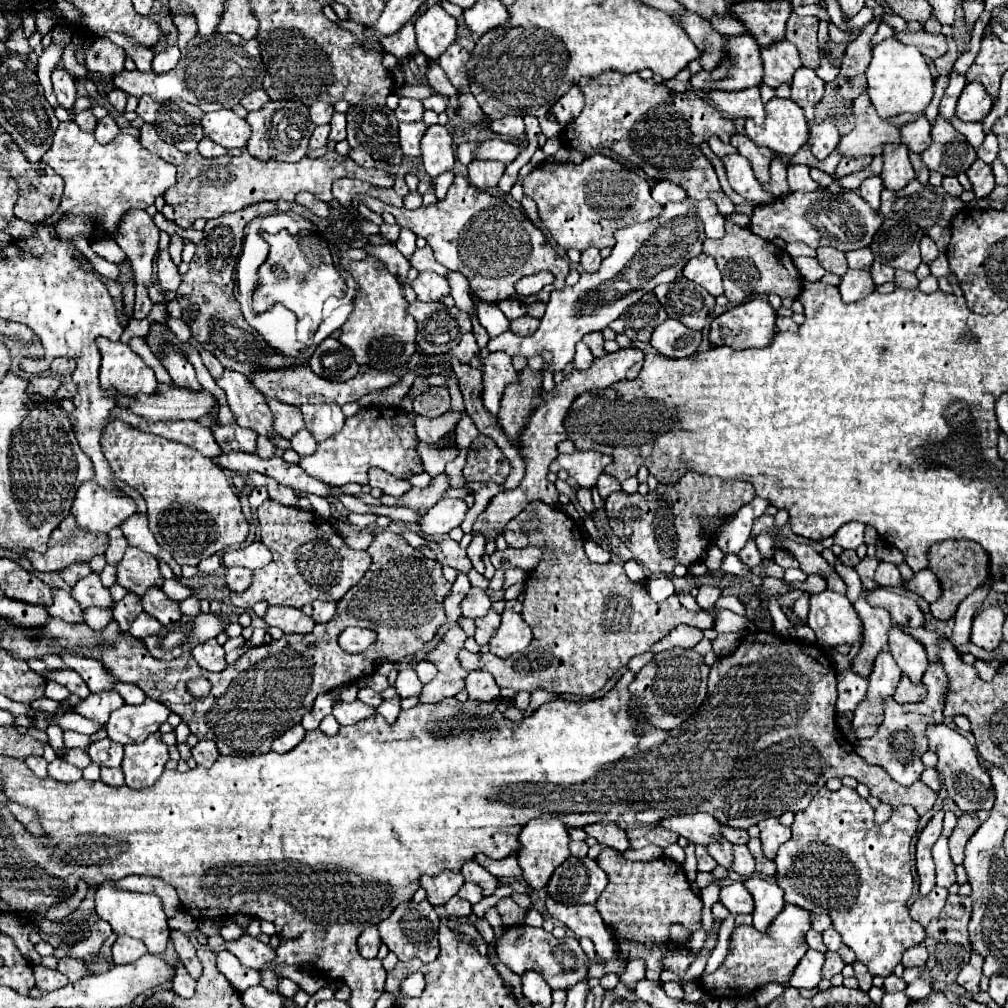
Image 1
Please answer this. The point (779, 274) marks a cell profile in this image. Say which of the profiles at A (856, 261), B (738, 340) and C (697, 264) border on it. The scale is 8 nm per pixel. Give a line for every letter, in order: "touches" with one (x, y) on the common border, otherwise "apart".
A: apart
B: touches (747, 300)
C: touches (717, 267)

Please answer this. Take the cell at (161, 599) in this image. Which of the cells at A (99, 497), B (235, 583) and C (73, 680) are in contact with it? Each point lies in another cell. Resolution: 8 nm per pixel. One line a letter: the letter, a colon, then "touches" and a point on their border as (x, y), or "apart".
A: apart
B: apart
C: apart

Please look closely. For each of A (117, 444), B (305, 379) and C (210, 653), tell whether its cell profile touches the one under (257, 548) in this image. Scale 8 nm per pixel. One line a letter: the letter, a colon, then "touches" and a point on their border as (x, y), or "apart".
A: touches (231, 548)
B: apart
C: apart

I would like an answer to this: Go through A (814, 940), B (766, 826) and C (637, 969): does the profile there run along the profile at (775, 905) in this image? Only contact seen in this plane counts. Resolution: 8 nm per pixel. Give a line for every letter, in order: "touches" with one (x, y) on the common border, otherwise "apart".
A: apart
B: apart
C: apart

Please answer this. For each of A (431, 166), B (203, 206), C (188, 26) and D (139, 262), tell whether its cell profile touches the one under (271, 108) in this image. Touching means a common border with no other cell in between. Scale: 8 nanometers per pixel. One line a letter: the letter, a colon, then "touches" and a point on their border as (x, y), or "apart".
A: apart
B: touches (273, 159)
C: apart
D: apart

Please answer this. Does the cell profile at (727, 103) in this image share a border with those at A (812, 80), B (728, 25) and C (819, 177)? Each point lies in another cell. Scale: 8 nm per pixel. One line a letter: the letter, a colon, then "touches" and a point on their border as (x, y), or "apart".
A: apart
B: apart
C: apart

